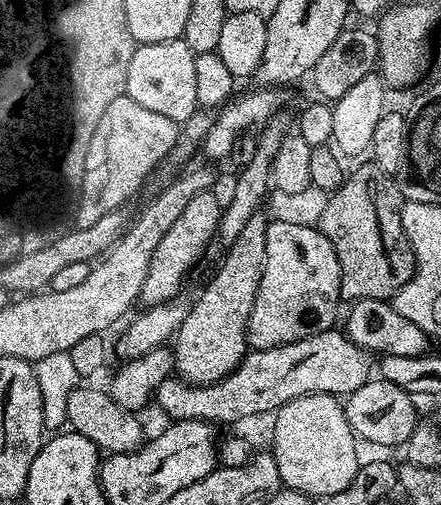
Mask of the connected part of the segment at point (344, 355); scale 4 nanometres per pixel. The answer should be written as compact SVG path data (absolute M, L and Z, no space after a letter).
M344 331L320 332L299 342L246 351L236 370L214 384L189 384L180 378L164 380L157 390L155 404L169 415L170 421L207 420L215 426L233 424L248 416L276 413L287 402L307 394L350 396L374 375L375 364L369 360L372 360L370 353L351 342Z

